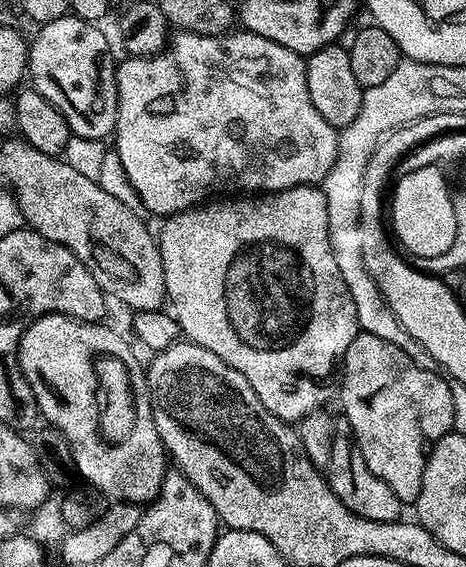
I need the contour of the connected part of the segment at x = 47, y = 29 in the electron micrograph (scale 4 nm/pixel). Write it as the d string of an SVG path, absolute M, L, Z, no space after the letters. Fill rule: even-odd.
M65 16L58 20L50 20L39 27L36 35L31 36L28 45L27 77L32 77L31 89L38 91L66 120L69 131L78 137L107 139L116 129L116 91L117 63L112 62L112 54L108 51L108 38L100 31L99 25L87 22L75 16Z

